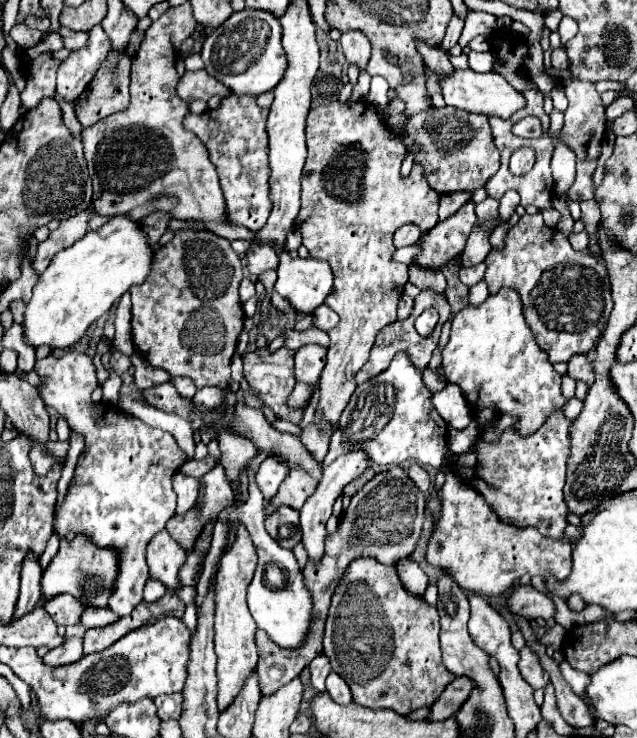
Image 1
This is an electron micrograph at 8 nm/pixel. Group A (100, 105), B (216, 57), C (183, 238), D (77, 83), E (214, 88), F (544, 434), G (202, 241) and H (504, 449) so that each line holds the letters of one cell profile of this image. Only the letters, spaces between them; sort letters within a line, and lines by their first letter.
A
B
C G
D
E
F H

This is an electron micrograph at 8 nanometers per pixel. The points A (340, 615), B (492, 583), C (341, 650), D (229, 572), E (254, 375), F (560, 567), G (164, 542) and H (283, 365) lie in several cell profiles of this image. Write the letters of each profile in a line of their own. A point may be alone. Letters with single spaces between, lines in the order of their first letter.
A C
B F
D
E H
G

